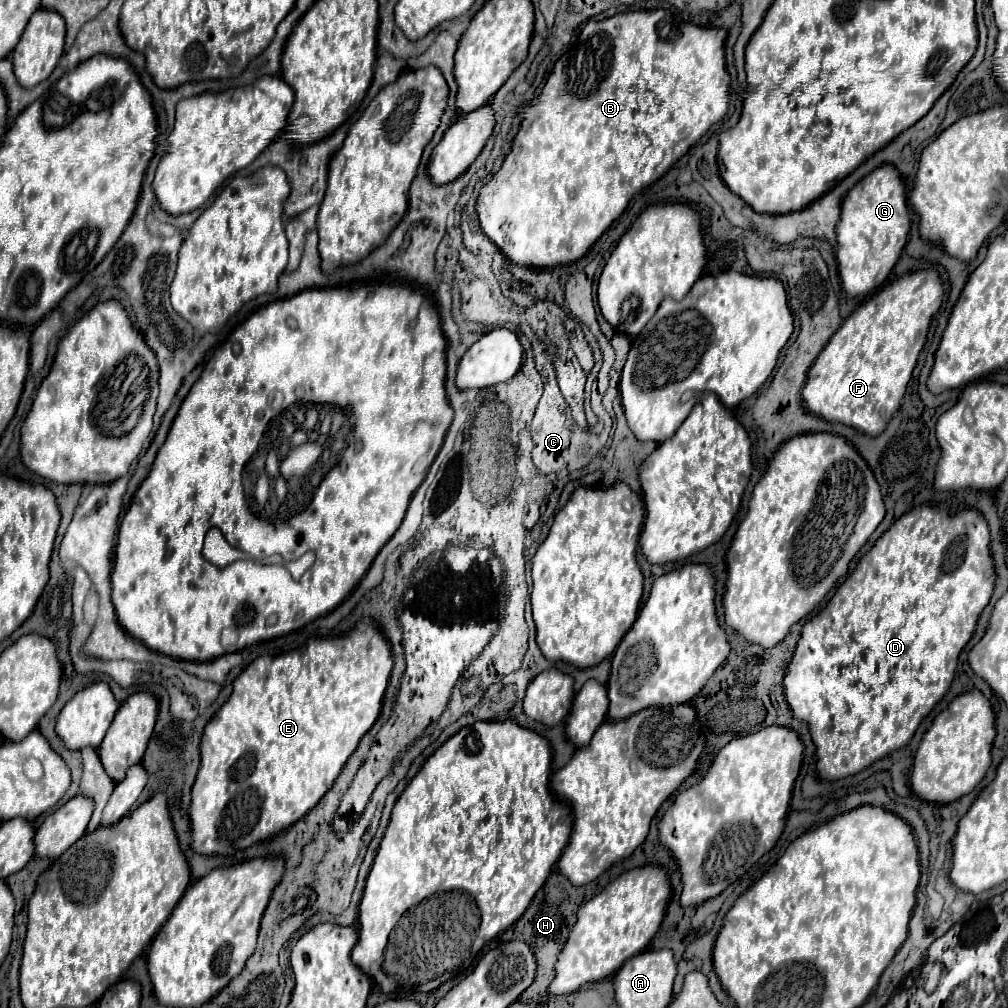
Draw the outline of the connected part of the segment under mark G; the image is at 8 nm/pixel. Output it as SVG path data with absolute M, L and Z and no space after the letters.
M880 166L864 176L844 198L838 234L838 272L848 296L866 296L880 288L894 268L910 232L910 208L906 186L894 166Z

